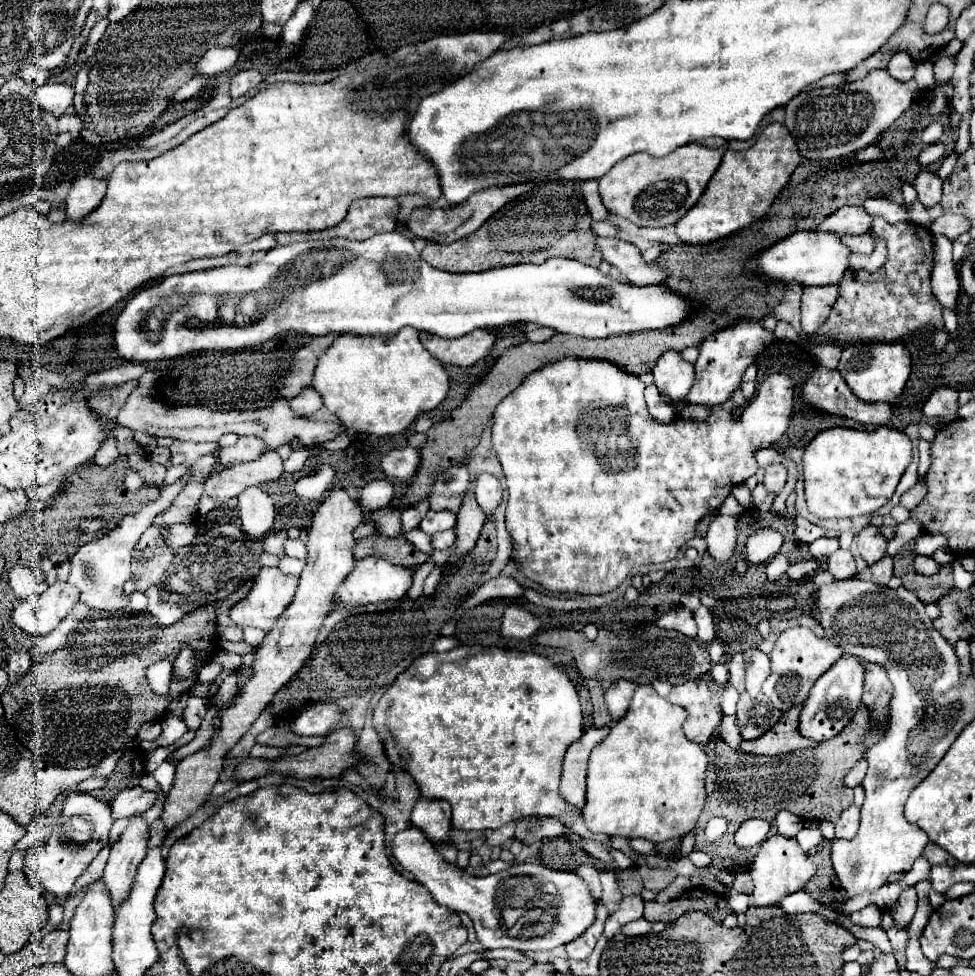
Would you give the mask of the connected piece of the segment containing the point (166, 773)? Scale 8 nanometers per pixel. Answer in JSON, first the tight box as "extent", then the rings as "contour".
{"extent":[154,763,176,797],"contour":[[[162,763],[156,771],[154,771],[154,779],[158,781],[158,785],[162,787],[162,797],[168,797],[168,791],[172,789],[172,783],[176,779],[176,769],[172,763]]]}

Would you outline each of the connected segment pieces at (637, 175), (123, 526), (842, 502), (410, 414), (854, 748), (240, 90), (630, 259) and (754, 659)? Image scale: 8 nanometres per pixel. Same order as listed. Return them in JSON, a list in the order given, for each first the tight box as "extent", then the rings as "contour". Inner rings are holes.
[{"extent":[600,143,726,227],"contour":[[[692,143],[678,147],[664,159],[652,159],[652,155],[630,155],[628,159],[616,163],[616,167],[600,179],[602,201],[612,215],[624,217],[638,227],[674,225],[704,193],[722,161],[724,151],[726,149],[712,149]]]},{"extent":[68,475,188,611],"contour":[[[188,475],[176,481],[174,485],[162,487],[160,497],[156,501],[148,503],[138,513],[124,517],[122,523],[114,531],[98,539],[92,539],[76,549],[76,553],[70,559],[72,573],[70,573],[68,583],[72,583],[80,591],[82,603],[86,603],[90,609],[106,609],[106,611],[118,611],[130,603],[130,597],[124,595],[124,583],[130,579],[130,551],[134,543],[140,539],[140,535],[153,523],[154,517],[162,509],[172,505],[174,497],[182,491],[186,483],[188,483]]]},{"extent":[802,429,912,519],"contour":[[[826,429],[814,437],[802,457],[808,511],[820,519],[850,519],[874,513],[890,501],[910,461],[912,441],[898,429]]]},{"extent":[314,327,450,437],"contour":[[[404,327],[392,339],[384,339],[384,335],[340,335],[318,359],[314,387],[328,411],[336,413],[346,429],[384,437],[406,431],[420,413],[436,409],[444,401],[450,381],[444,365],[420,343],[418,331]]]},{"extent":[698,705,870,835],"contour":[[[860,705],[852,721],[832,739],[818,743],[816,747],[808,747],[802,751],[792,751],[780,757],[756,757],[740,753],[738,749],[728,749],[722,739],[716,739],[716,759],[708,767],[712,771],[712,787],[716,793],[710,793],[712,799],[726,799],[724,793],[732,793],[732,805],[726,801],[726,805],[704,805],[702,817],[698,823],[698,829],[704,827],[704,823],[710,817],[724,817],[728,821],[728,835],[734,835],[738,829],[738,809],[752,809],[752,819],[764,819],[770,823],[770,827],[776,833],[774,817],[780,811],[790,811],[802,819],[808,821],[832,821],[836,823],[840,813],[852,805],[854,793],[844,785],[844,775],[858,763],[866,747],[860,743],[860,739],[870,731],[870,711]]]},{"extent":[230,71,260,99],"contour":[[[250,71],[238,73],[238,75],[232,79],[232,83],[230,83],[230,95],[232,95],[232,99],[242,97],[248,89],[256,87],[258,83],[260,83],[260,75],[258,75],[258,73],[256,73],[256,75],[252,75]]]},{"extent":[598,237,668,285],"contour":[[[598,237],[598,247],[602,251],[604,261],[614,265],[628,281],[638,285],[660,285],[668,279],[668,271],[658,267],[656,263],[646,263],[640,249],[622,239],[602,239]]]},{"extent":[744,649,770,697],"contour":[[[746,649],[744,663],[746,663],[746,691],[748,695],[758,697],[762,691],[762,683],[770,671],[770,659],[760,649]]]}]

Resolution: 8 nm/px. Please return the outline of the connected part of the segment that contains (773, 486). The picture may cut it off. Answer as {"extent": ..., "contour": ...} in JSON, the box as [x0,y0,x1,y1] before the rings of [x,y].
{"extent":[764,463,786,495],"contour":[[[774,463],[774,465],[766,467],[766,473],[764,473],[764,485],[766,485],[766,489],[768,489],[770,493],[778,495],[778,493],[782,491],[784,483],[786,483],[786,469],[784,469],[782,465]]]}

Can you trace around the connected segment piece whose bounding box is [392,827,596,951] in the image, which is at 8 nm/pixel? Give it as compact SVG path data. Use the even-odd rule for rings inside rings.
M410 827L392 839L392 855L418 883L422 883L436 899L454 911L464 911L472 917L478 941L486 949L510 947L516 951L542 951L564 945L580 937L596 915L596 903L586 883L568 871L554 871L546 865L524 863L512 865L506 871L474 877L466 869L446 863L426 835ZM524 903L548 903L544 909L530 909L524 915Z

